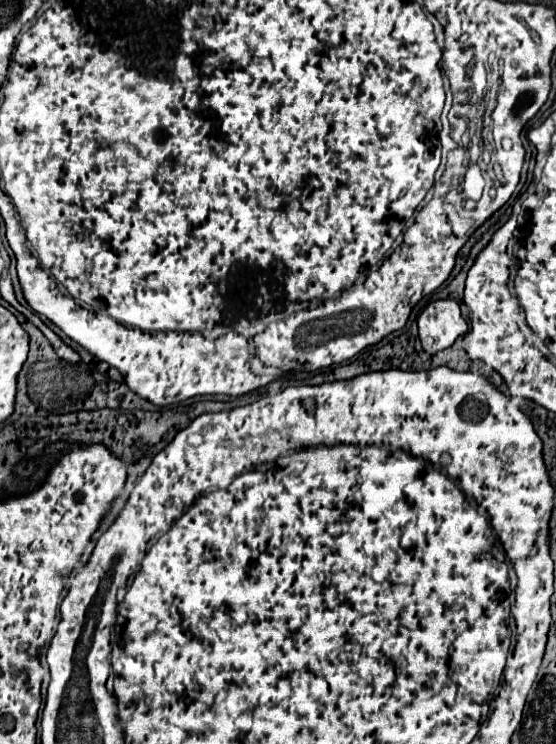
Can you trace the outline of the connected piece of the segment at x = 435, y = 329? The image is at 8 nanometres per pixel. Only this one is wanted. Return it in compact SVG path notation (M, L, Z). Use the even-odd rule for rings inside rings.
M455 300L431 302L417 318L417 326L423 350L437 352L449 348L457 336L467 332L467 322Z

